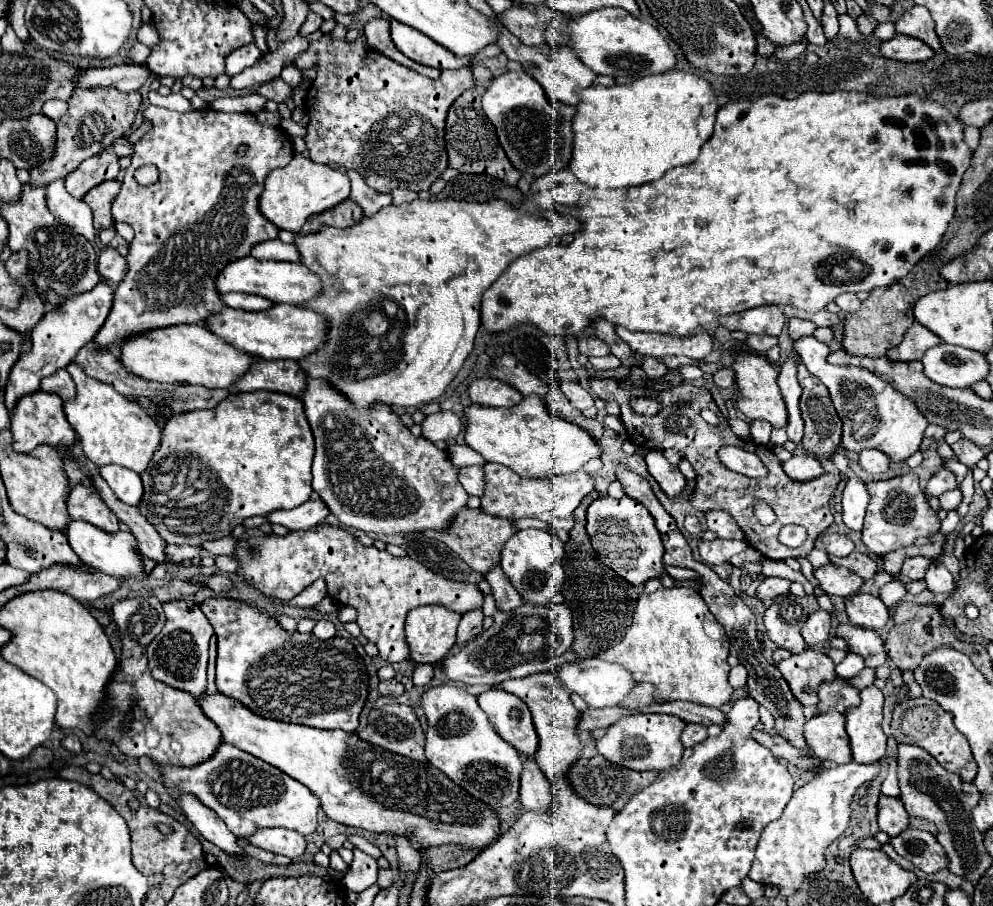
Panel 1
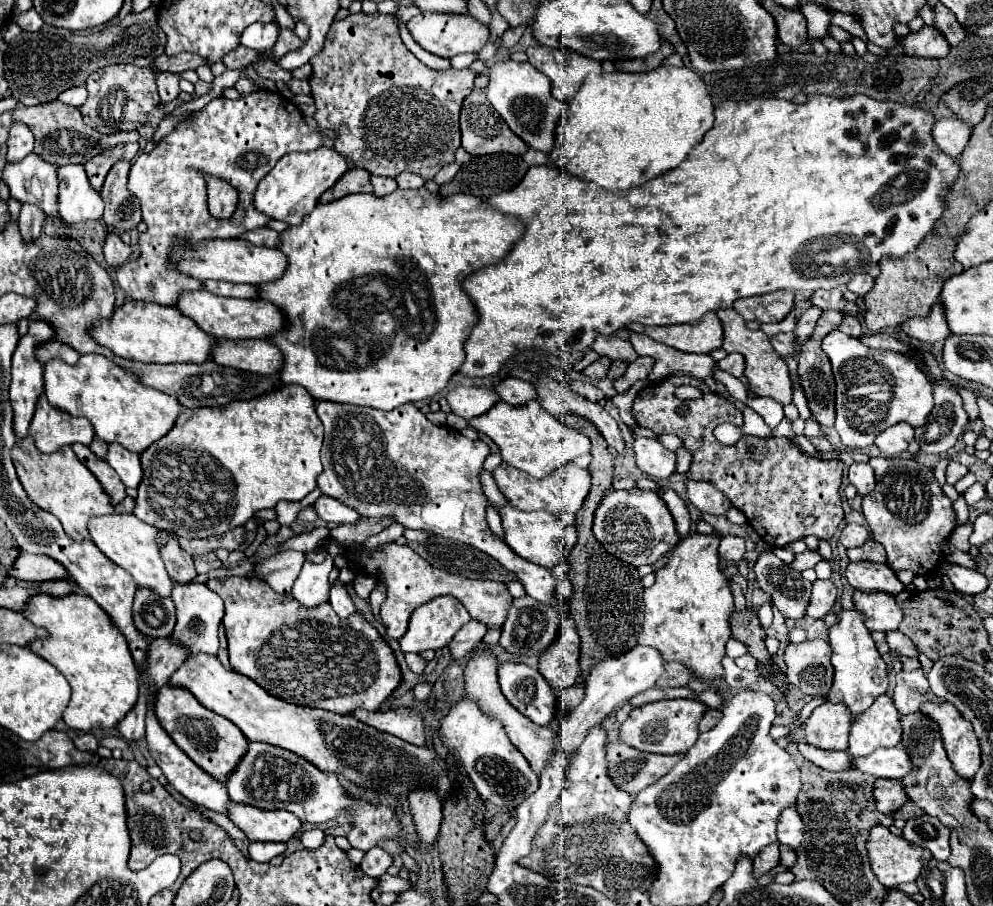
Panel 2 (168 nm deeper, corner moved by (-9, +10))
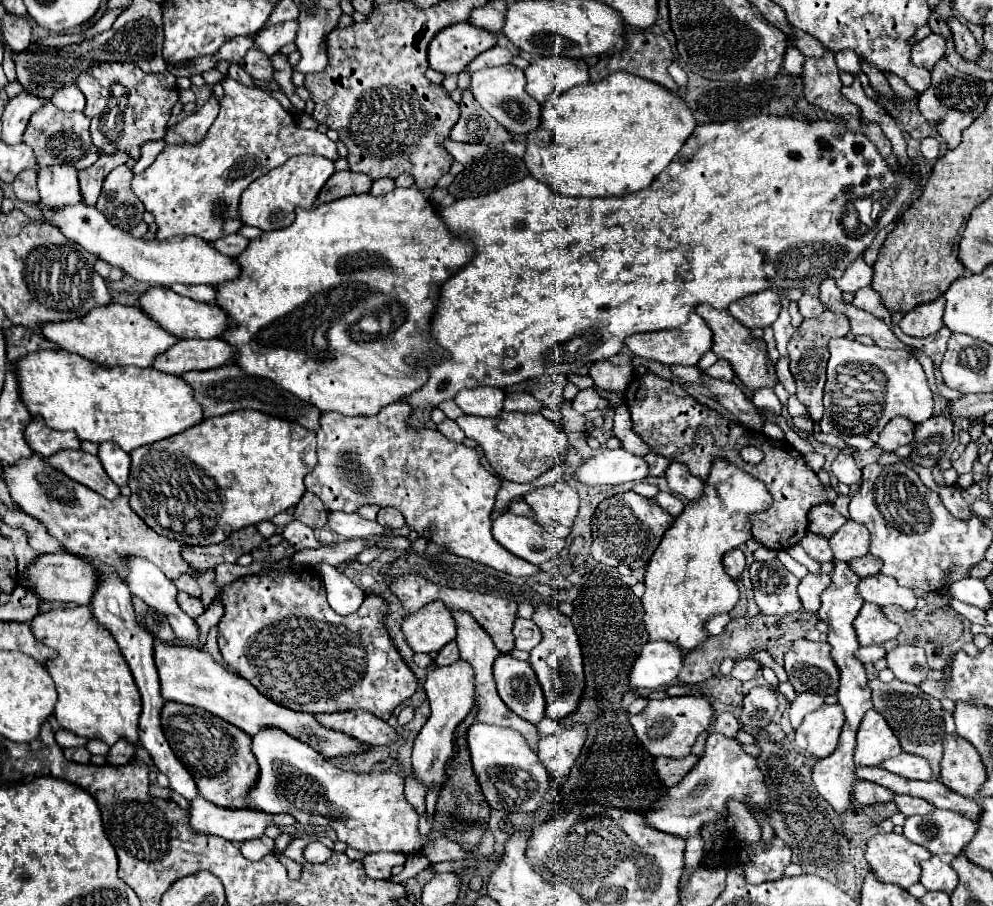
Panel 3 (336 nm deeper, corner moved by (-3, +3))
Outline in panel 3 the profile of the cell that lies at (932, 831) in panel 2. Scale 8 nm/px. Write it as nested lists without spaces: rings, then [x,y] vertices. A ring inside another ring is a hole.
[[[935,810],[925,816],[911,816],[903,824],[903,836],[931,854],[959,854],[975,836],[977,826],[959,812]]]

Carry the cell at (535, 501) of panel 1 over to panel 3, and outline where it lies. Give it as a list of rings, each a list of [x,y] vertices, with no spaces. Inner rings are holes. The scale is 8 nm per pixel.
[[[557,482],[551,486],[537,486],[523,500],[533,510],[533,520],[545,528],[557,524],[571,526],[579,510],[579,494],[567,482]]]

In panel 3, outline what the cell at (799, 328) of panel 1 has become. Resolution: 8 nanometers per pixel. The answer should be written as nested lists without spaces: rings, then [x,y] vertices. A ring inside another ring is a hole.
[[[803,294],[803,296],[801,296],[801,300],[799,300],[799,312],[801,312],[803,318],[815,318],[815,316],[819,316],[823,310],[825,310],[825,308],[823,308],[823,304],[819,302],[817,296],[813,296],[813,294]]]

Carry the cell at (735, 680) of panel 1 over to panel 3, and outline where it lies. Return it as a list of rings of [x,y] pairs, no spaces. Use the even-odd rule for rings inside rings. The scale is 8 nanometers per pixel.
[[[739,660],[739,662],[735,662],[731,676],[745,682],[745,680],[751,680],[757,674],[757,668],[759,668],[759,664],[755,660]]]

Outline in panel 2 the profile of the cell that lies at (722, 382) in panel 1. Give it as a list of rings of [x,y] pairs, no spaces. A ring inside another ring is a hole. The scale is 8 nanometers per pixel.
[[[731,353],[731,355],[727,355],[725,359],[717,361],[717,367],[719,367],[721,371],[725,371],[725,373],[731,373],[731,375],[735,375],[735,377],[741,377],[745,363],[743,363],[743,357],[741,357],[739,353]]]

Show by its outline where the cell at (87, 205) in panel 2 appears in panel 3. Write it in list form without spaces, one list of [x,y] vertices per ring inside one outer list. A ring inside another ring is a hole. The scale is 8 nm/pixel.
[[[41,168],[37,172],[37,182],[41,192],[41,204],[47,204],[47,208],[67,208],[71,204],[83,202],[75,168]]]

